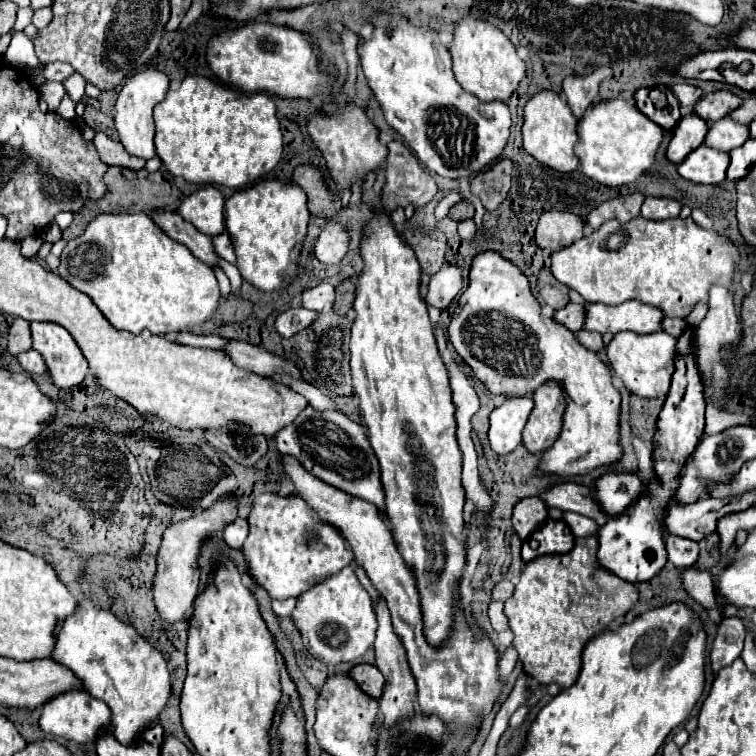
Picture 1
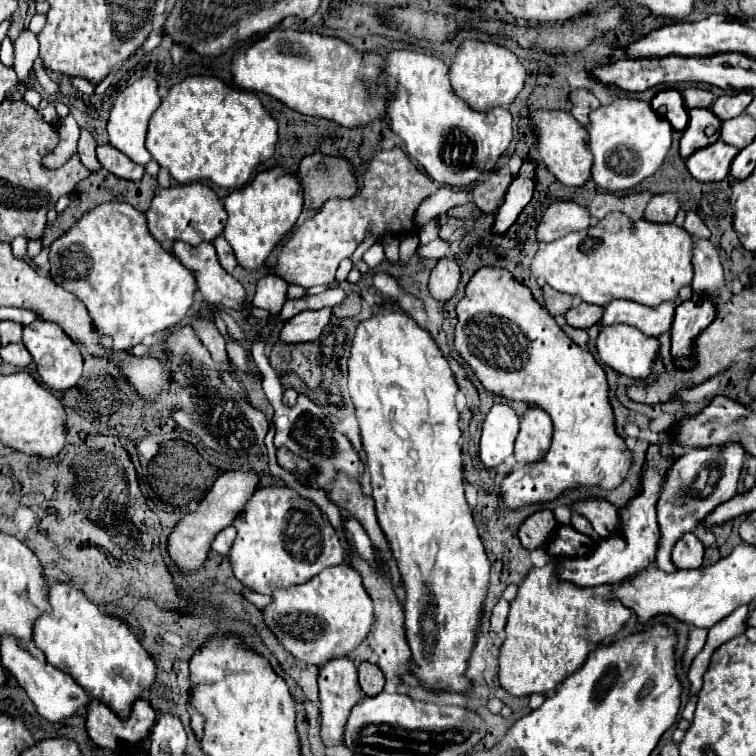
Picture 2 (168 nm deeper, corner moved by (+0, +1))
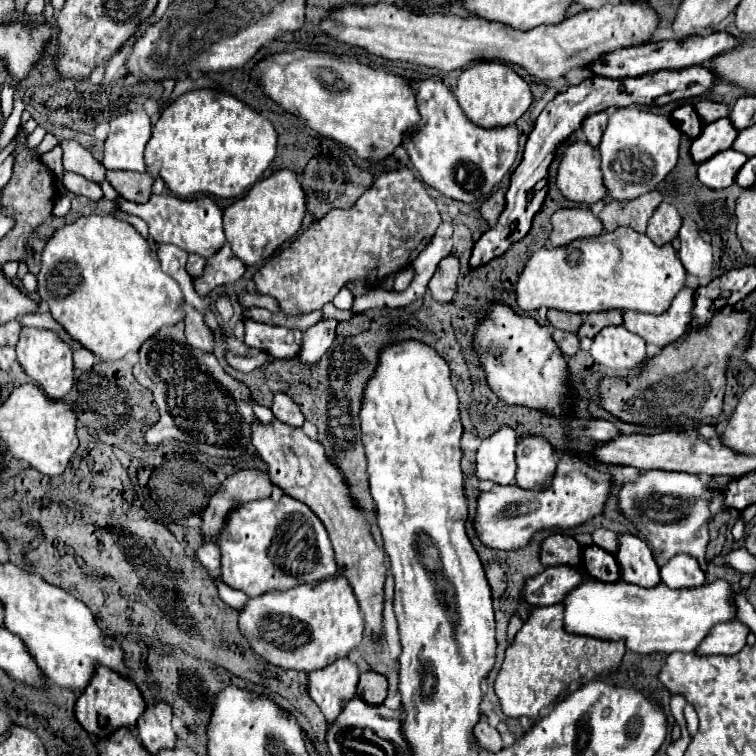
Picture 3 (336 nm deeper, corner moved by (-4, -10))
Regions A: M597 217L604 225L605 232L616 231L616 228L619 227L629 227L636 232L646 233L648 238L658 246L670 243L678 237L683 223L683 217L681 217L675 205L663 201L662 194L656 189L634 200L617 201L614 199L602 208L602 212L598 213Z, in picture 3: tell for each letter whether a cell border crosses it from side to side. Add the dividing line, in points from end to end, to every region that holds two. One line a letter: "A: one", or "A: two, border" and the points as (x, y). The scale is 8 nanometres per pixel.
A: two, border (663, 201), (651, 214), (646, 224), (645, 232)

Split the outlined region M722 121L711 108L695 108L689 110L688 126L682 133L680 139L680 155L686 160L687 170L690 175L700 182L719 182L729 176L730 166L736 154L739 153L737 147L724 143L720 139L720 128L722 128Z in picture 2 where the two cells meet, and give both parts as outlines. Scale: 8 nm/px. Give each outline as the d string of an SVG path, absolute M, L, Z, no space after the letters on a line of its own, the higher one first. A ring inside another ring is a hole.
M711 108L689 110L688 126L684 129L679 143L681 157L686 159L691 157L692 153L712 145L720 138L722 123Z
M718 138L712 145L692 153L691 157L685 159L687 170L700 182L719 182L729 176L732 160L738 153L737 147Z

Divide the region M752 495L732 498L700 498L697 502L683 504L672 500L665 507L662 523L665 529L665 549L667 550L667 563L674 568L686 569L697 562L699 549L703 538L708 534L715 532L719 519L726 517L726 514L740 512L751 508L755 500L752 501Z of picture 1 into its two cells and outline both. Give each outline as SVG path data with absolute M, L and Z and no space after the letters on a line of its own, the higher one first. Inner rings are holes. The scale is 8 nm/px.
M705 497L689 504L672 500L665 507L663 528L665 533L702 544L703 538L716 531L719 519L726 517L726 514L751 508L755 503L752 497Z
M665 533L664 541L669 565L674 568L686 569L697 562L701 544L668 533Z

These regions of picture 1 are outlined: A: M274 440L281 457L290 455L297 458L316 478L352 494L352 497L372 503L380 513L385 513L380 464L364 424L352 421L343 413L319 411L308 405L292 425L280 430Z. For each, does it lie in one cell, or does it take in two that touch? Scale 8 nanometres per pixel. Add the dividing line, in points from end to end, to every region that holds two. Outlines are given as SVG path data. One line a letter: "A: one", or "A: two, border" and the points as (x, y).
A: one

